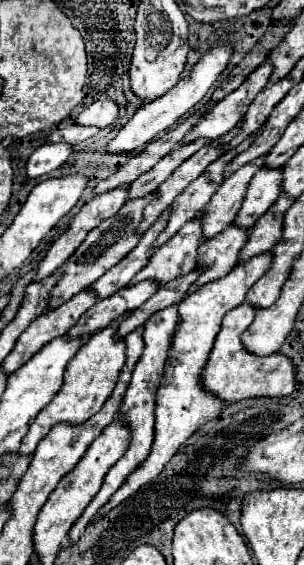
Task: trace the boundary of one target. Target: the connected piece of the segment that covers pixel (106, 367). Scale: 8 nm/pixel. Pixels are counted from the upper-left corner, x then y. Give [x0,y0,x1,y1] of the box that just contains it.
[18,318,124,456]

